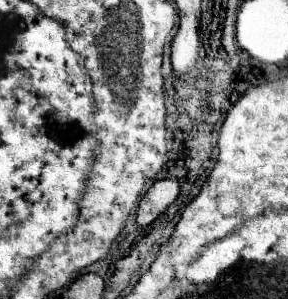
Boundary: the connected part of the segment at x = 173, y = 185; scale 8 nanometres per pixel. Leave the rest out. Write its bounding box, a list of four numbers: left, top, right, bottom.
[137,178,181,226]

